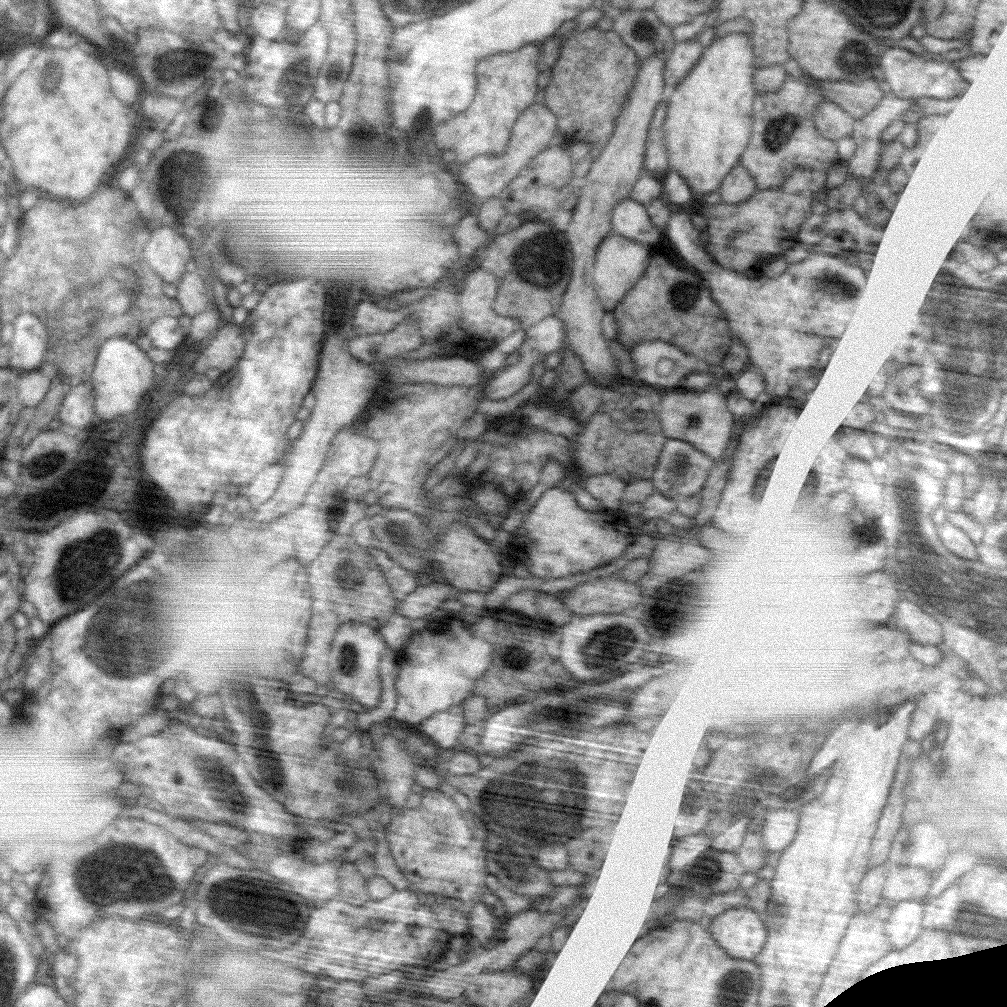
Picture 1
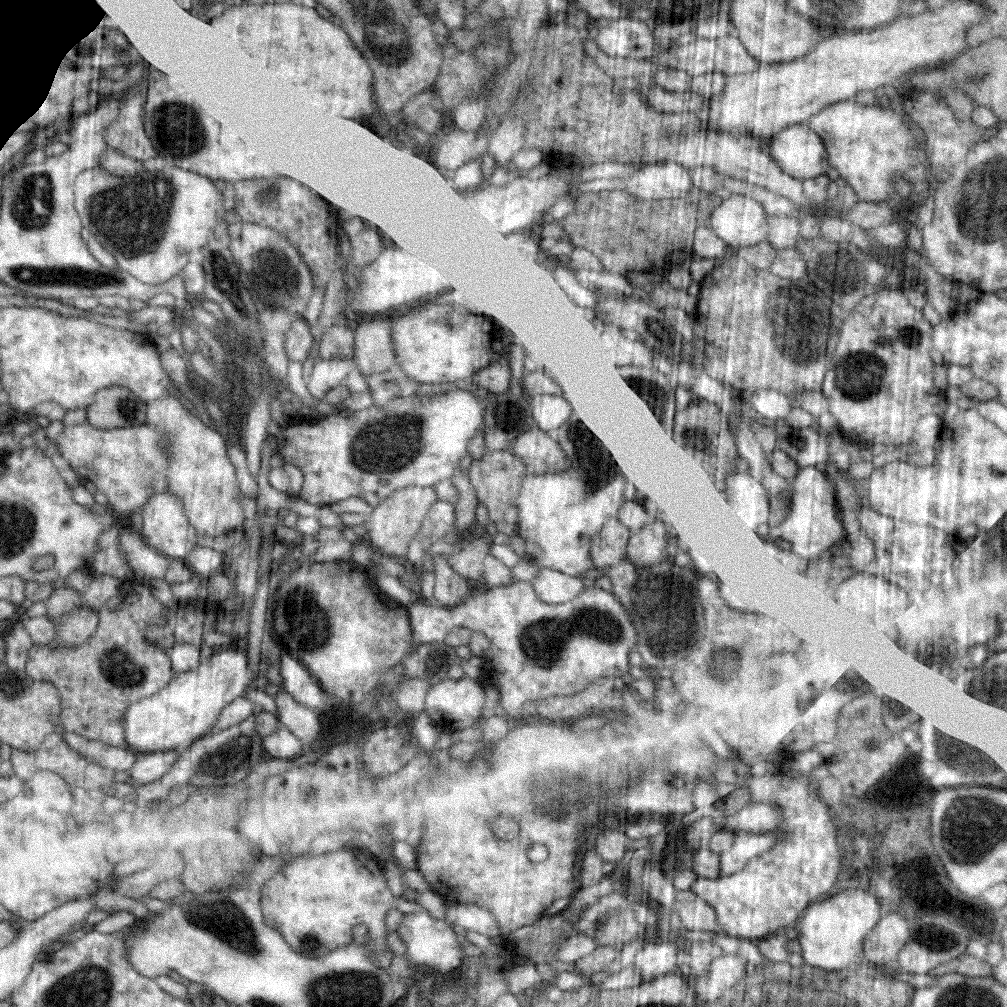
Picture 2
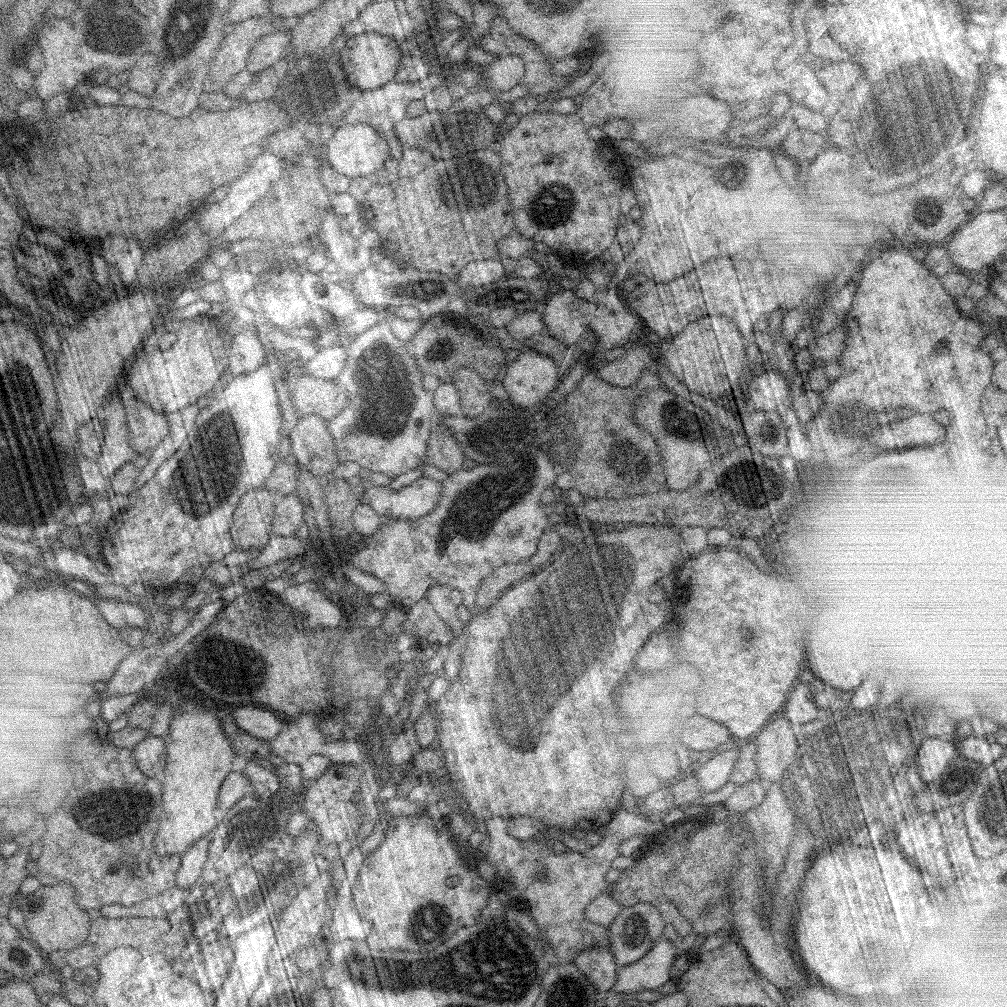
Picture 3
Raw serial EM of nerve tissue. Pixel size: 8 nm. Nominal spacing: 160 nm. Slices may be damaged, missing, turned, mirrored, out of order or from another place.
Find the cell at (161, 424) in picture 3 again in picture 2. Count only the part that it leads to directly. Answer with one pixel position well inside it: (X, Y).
(374, 349)

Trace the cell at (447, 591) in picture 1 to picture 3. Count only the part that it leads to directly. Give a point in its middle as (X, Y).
(623, 371)

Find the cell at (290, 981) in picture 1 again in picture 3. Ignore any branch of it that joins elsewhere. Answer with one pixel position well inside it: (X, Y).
(838, 77)

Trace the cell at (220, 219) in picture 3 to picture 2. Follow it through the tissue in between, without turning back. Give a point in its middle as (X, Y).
(659, 181)

